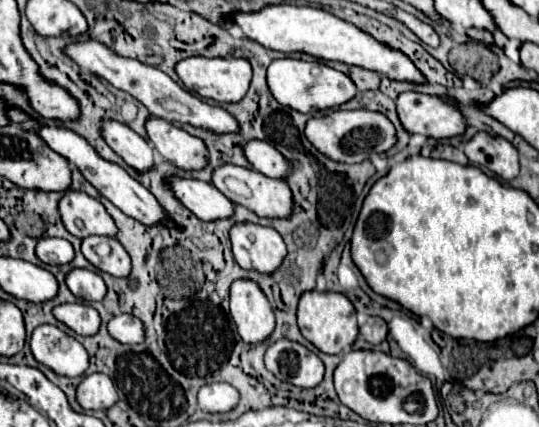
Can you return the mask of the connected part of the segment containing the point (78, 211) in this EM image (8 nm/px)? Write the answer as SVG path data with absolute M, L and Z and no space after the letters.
M65 192L59 202L59 214L67 232L77 238L87 238L91 234L115 236L117 232L103 204L85 192Z

